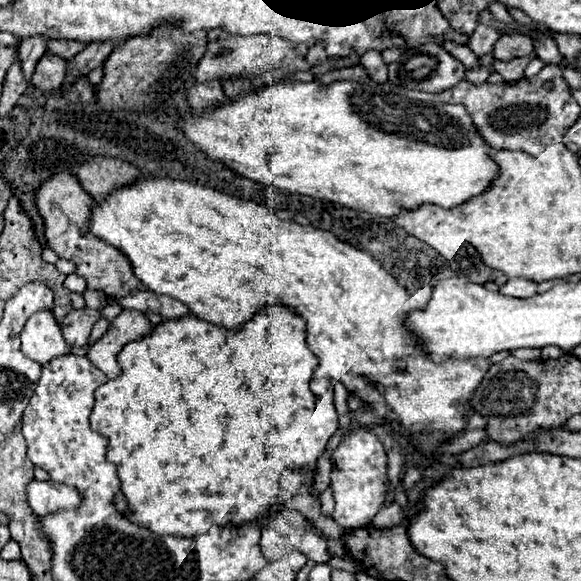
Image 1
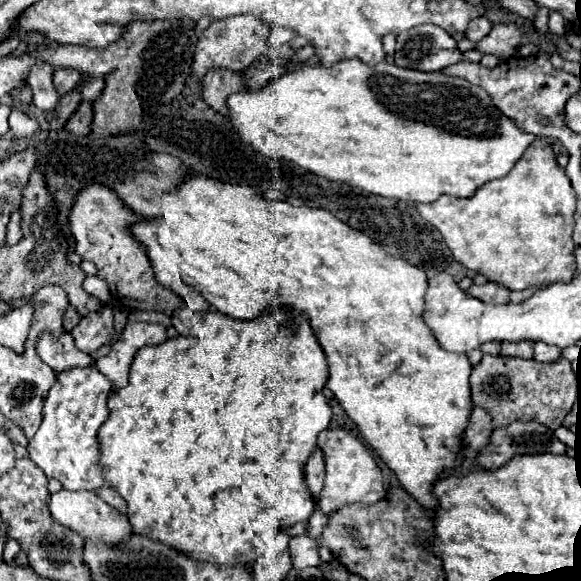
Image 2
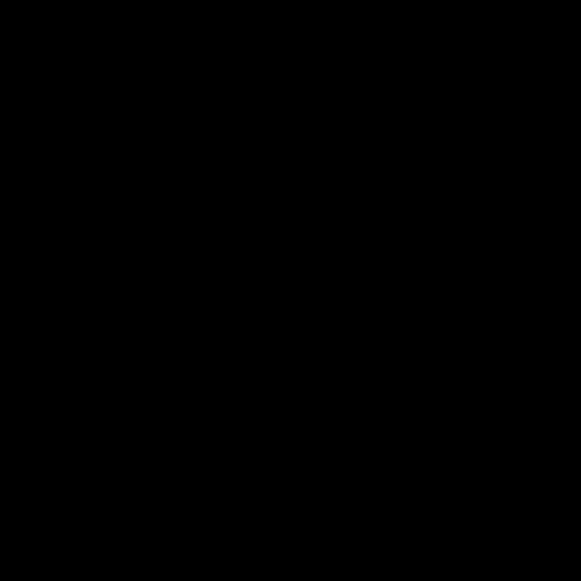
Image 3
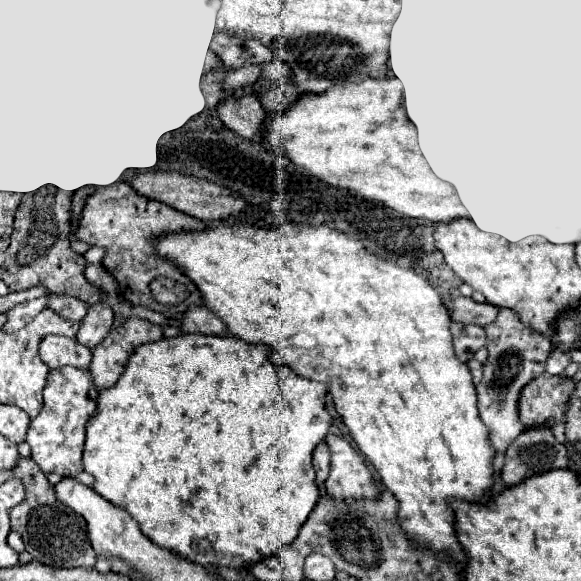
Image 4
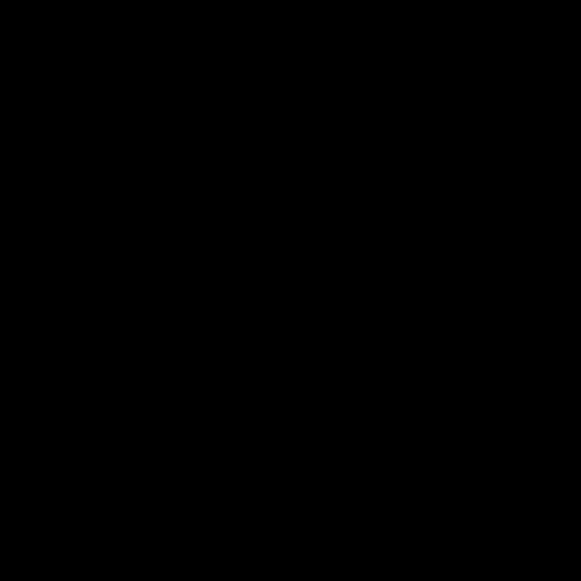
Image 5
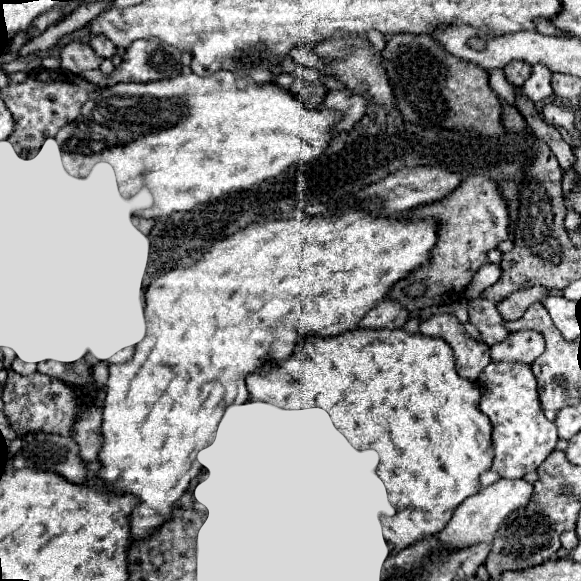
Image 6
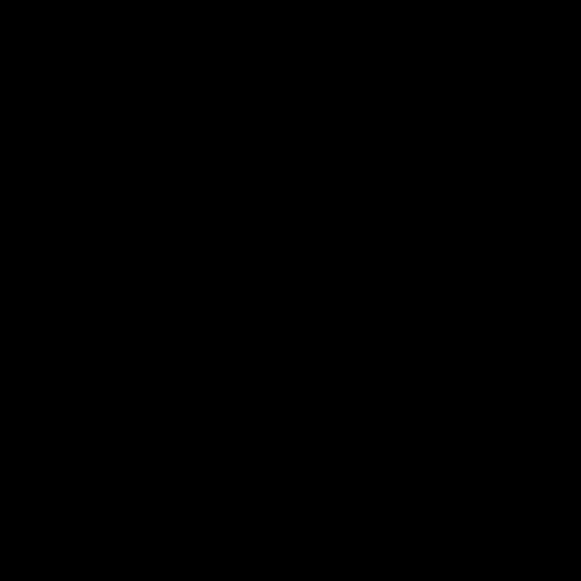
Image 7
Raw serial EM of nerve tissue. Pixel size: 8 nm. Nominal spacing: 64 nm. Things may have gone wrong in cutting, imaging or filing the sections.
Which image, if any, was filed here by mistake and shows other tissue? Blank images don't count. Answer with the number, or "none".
none

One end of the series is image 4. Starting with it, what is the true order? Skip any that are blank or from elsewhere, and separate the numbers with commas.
4, 6, 2, 1

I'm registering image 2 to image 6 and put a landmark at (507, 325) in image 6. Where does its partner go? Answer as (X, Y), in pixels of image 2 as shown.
(78, 337)

